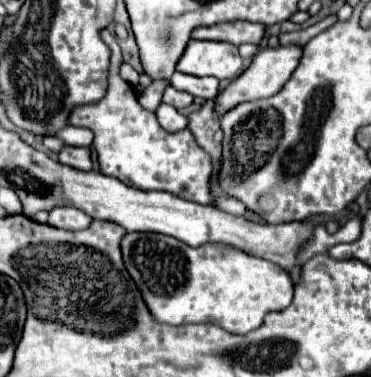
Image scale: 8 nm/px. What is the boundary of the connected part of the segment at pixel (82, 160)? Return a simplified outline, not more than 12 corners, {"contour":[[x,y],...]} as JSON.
{"contour":[[65,145],[59,153],[63,165],[91,171],[89,147]]}

